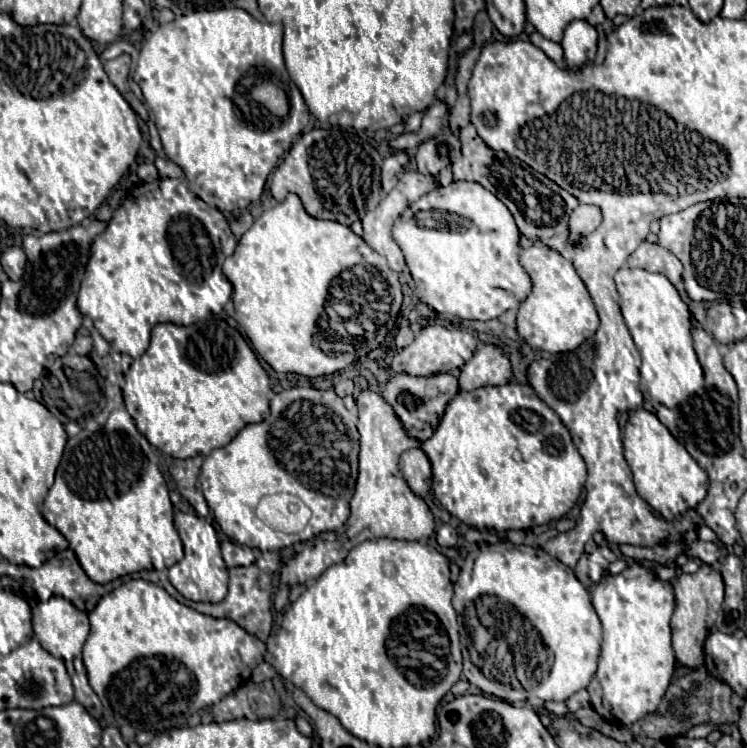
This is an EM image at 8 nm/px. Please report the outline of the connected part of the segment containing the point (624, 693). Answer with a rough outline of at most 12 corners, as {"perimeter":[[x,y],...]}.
{"perimeter":[[635,562],[591,592],[601,718],[657,710],[677,666],[673,586]]}

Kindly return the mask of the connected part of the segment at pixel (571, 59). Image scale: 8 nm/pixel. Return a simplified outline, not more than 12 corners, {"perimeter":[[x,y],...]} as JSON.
{"perimeter":[[587,20],[565,28],[567,70],[581,70],[597,54],[597,30]]}

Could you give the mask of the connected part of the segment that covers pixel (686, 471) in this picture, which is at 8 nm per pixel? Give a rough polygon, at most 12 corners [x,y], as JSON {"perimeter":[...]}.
{"perimeter":[[643,408],[623,430],[637,494],[665,520],[705,498],[707,472]]}

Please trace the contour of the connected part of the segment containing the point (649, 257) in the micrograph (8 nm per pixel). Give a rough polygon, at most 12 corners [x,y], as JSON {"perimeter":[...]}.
{"perimeter":[[641,242],[631,268],[661,272],[681,288],[681,262],[659,244]]}

